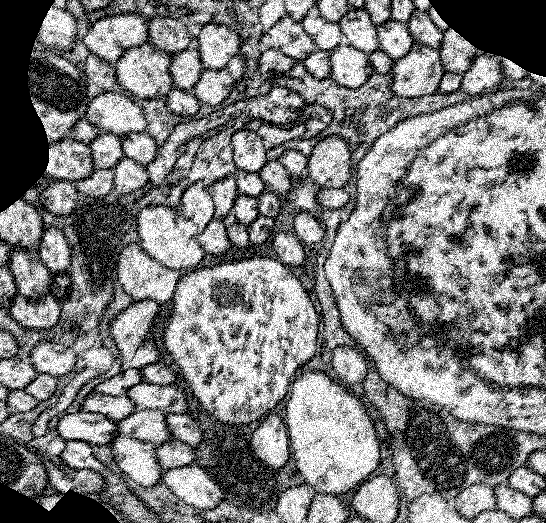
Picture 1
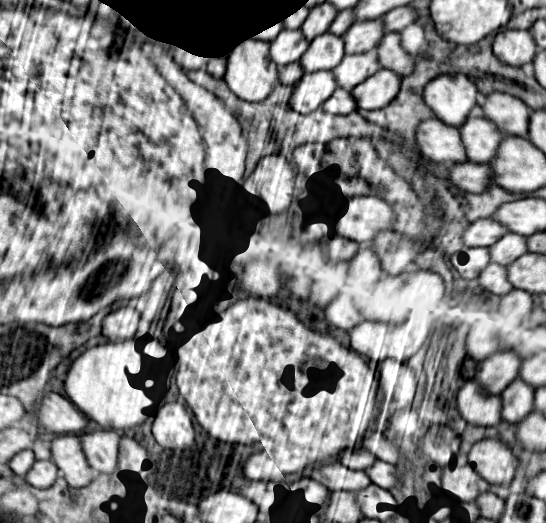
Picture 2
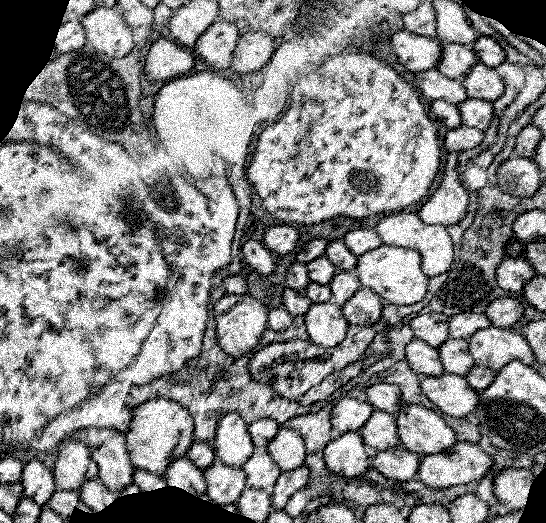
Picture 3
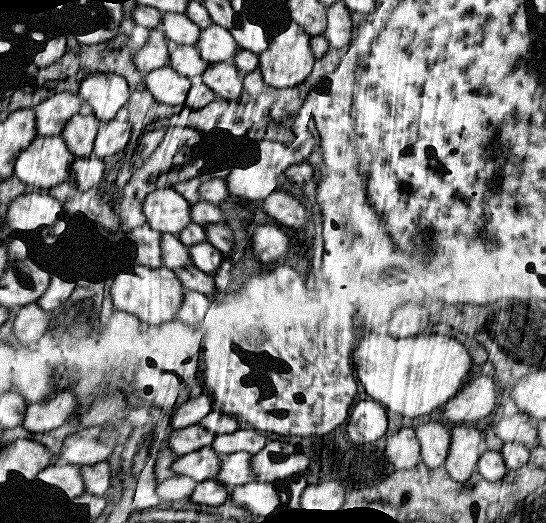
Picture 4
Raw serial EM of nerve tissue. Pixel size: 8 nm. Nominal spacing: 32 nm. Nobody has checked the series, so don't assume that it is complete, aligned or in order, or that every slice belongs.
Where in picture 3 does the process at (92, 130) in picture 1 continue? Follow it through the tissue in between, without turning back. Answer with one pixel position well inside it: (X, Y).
(480, 376)

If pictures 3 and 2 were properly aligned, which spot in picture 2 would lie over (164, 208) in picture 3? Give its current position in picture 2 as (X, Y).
(121, 259)

